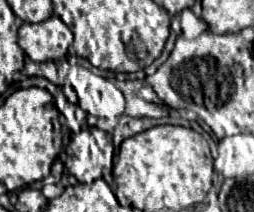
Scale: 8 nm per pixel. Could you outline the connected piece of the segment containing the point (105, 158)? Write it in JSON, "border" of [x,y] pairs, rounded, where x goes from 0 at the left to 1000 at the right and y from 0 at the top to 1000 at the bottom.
{"border":[[[378,599],[331,604],[291,637],[256,717],[256,792],[319,863],[358,868],[441,811],[453,722],[441,656]]]}

